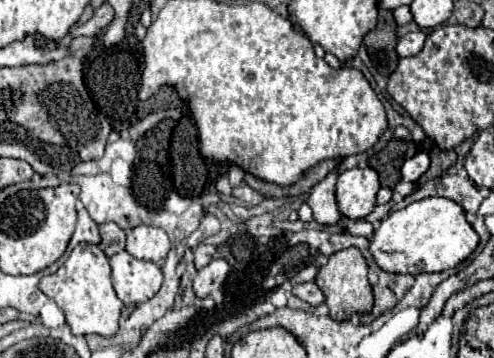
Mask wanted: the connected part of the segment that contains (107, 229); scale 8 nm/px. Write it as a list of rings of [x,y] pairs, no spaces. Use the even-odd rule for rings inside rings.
[[[106,222],[100,226],[100,236],[102,236],[102,242],[100,242],[100,248],[106,256],[112,256],[120,250],[124,250],[124,242],[126,242],[126,234],[124,230],[114,224],[114,222]]]

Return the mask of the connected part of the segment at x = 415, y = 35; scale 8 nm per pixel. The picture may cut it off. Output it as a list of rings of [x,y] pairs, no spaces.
[[[418,30],[418,32],[408,32],[406,36],[402,36],[402,38],[398,40],[398,46],[396,46],[398,56],[400,56],[400,58],[416,56],[416,54],[422,50],[424,40],[426,40],[424,32],[420,32],[420,30]]]

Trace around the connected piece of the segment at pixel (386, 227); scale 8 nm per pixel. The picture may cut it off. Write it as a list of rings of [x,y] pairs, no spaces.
[[[424,198],[390,212],[370,238],[370,252],[384,272],[422,274],[442,272],[464,262],[478,246],[478,234],[466,222],[464,210],[448,198]]]

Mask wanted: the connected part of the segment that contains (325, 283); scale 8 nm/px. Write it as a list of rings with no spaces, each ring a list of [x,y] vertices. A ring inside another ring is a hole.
[[[346,248],[346,250],[332,254],[328,258],[328,264],[318,270],[316,284],[326,296],[326,306],[330,310],[332,320],[342,322],[342,320],[348,320],[352,314],[364,314],[372,310],[374,296],[372,296],[372,286],[368,284],[368,264],[362,258],[358,248]]]

